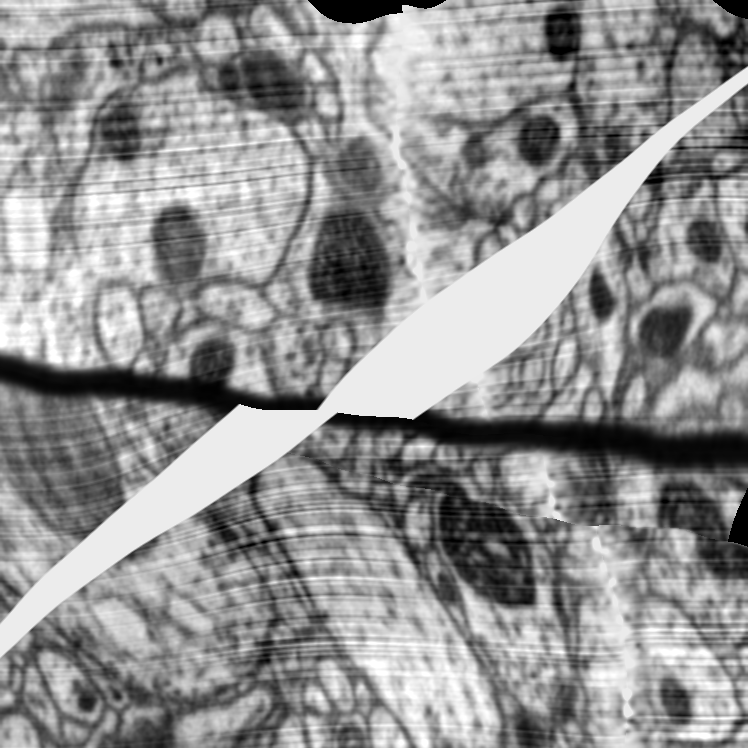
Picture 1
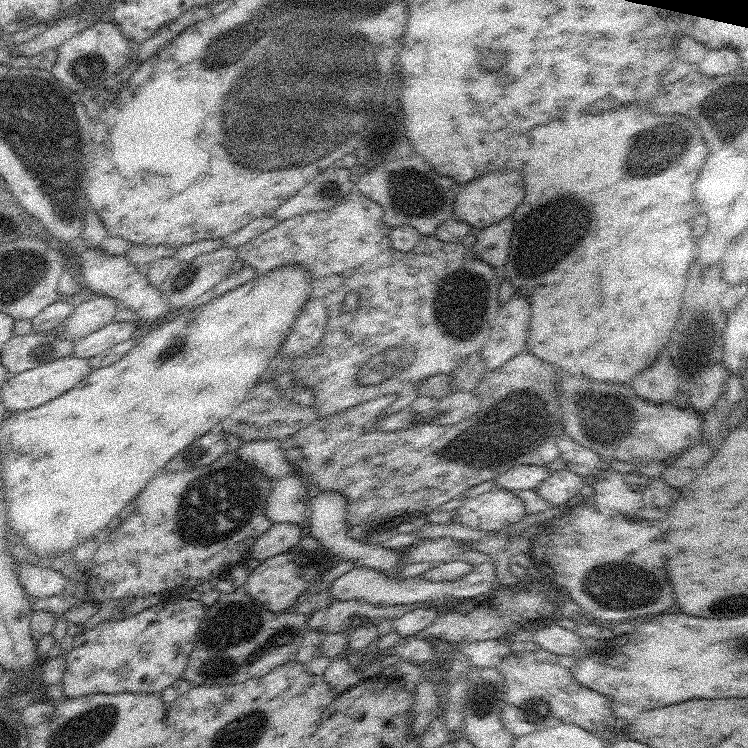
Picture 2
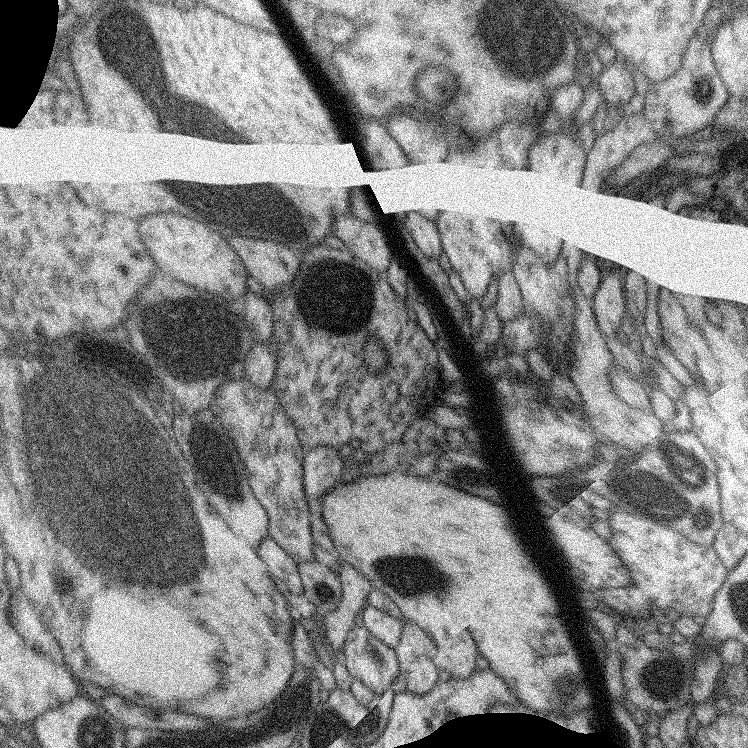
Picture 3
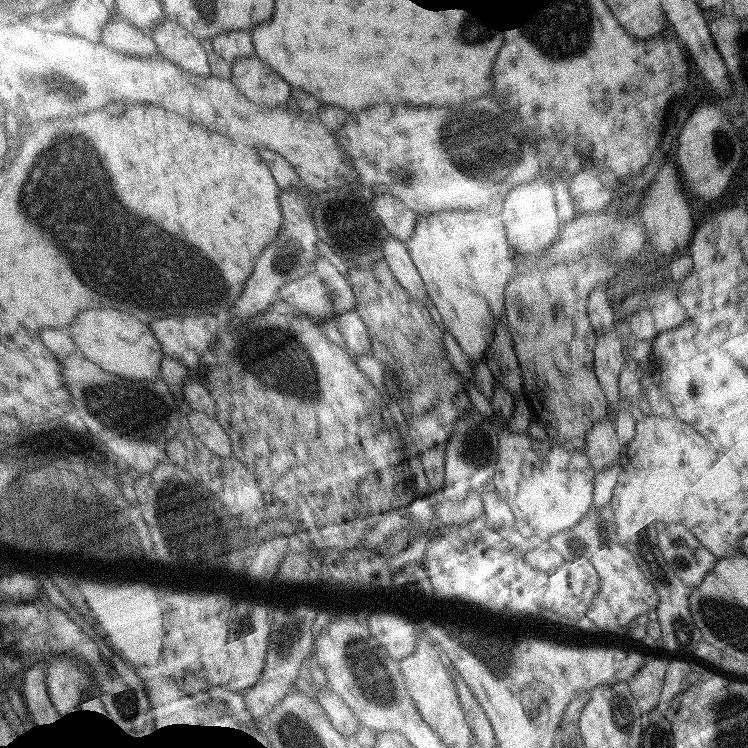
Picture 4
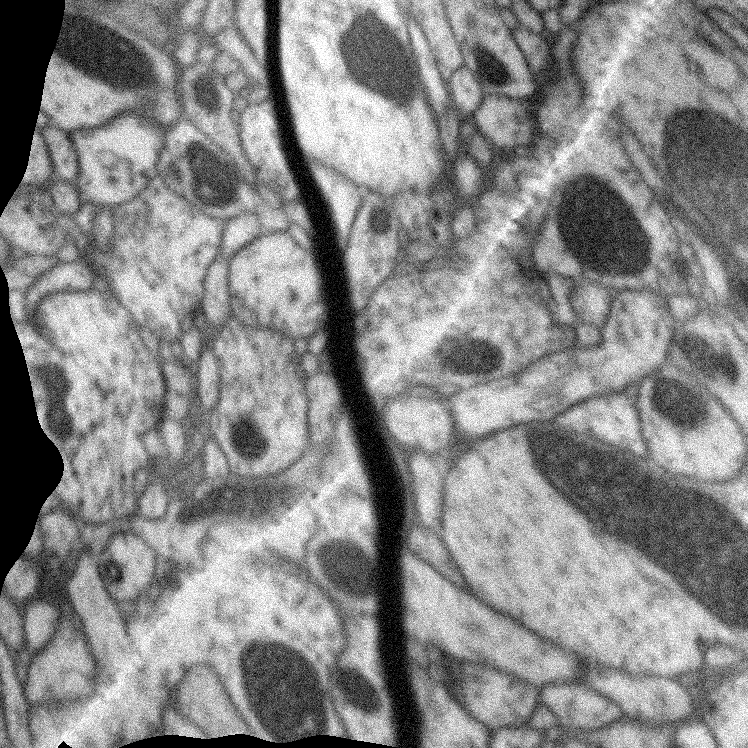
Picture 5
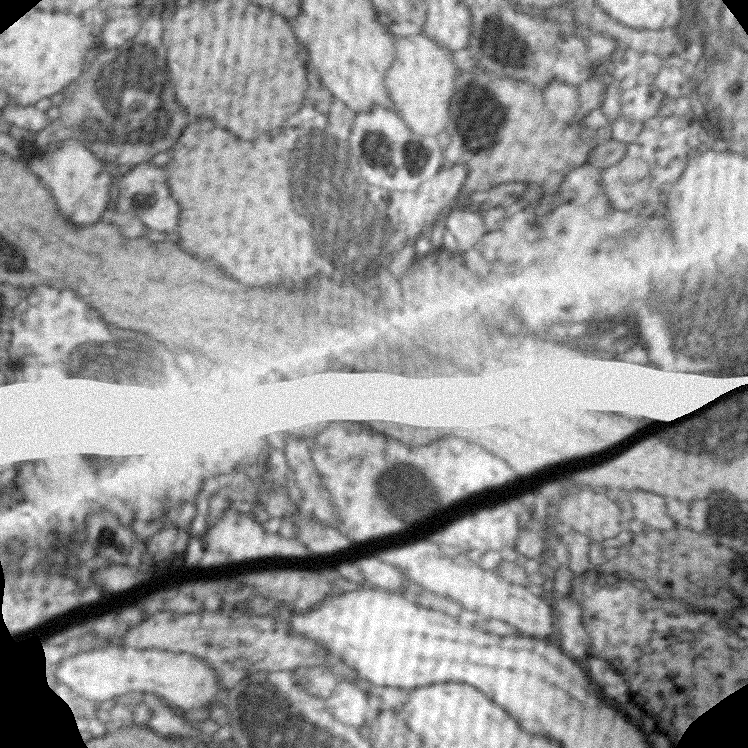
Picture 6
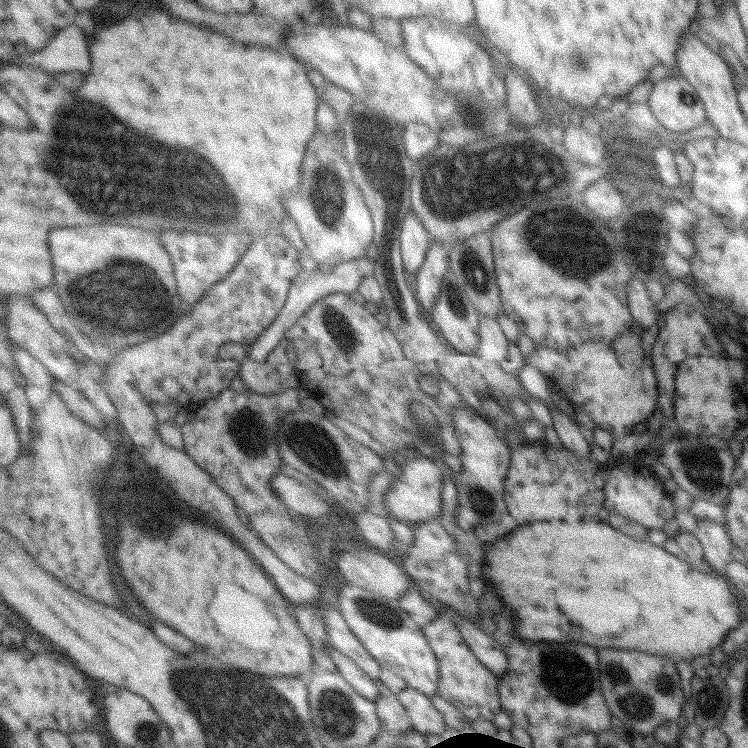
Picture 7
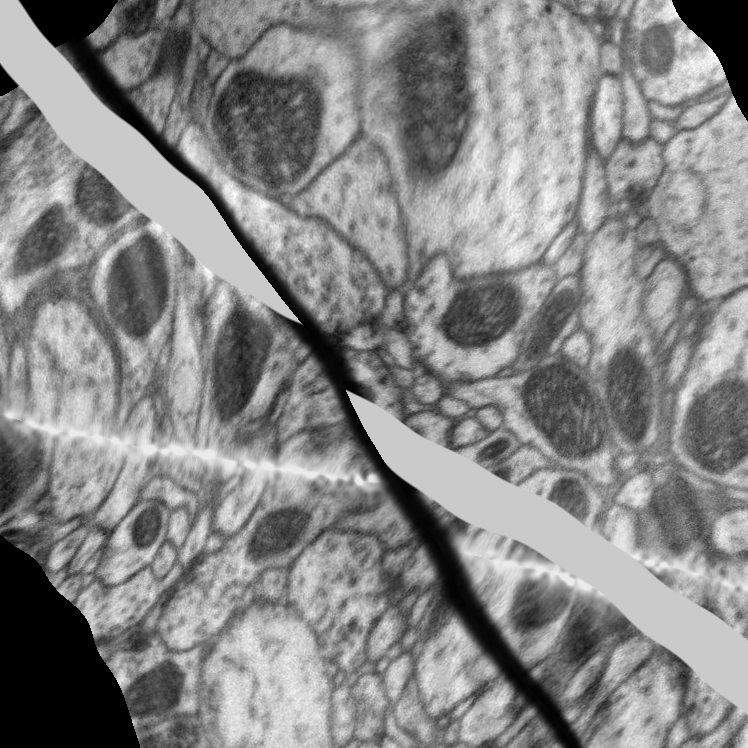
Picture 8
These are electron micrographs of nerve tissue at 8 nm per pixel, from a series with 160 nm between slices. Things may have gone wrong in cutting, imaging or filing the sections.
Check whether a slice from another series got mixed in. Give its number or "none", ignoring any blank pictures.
6

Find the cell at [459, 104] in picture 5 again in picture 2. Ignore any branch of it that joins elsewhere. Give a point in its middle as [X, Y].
[103, 339]

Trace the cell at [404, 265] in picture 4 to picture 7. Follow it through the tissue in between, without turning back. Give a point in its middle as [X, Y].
[415, 243]

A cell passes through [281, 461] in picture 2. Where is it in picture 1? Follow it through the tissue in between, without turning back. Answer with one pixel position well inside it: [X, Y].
[417, 525]

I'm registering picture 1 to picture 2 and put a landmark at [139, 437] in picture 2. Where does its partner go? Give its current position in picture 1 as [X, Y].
[433, 637]

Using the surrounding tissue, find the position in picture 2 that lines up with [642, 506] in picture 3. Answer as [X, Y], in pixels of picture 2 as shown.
[213, 616]

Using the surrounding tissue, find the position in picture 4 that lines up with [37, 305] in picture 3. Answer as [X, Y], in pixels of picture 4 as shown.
[22, 407]

